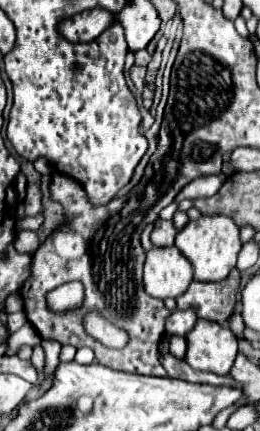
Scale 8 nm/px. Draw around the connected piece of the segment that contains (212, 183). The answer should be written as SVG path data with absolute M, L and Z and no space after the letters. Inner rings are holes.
M219 174L219 176L201 176L201 178L189 182L189 184L181 190L181 194L177 194L175 200L181 202L181 200L185 200L185 198L195 200L195 198L213 196L213 194L219 192L219 188L223 186L223 182L225 182L223 174Z

